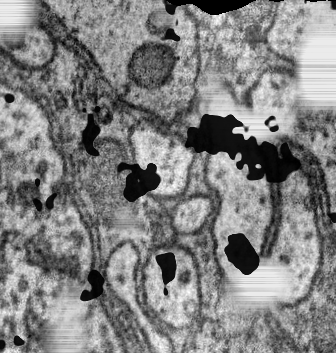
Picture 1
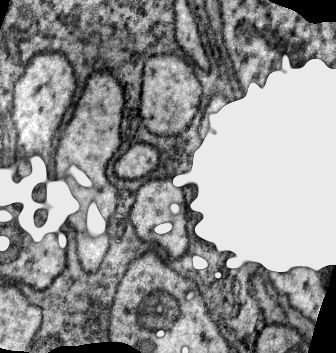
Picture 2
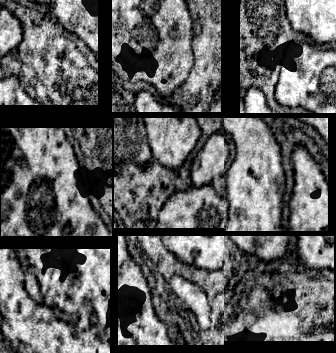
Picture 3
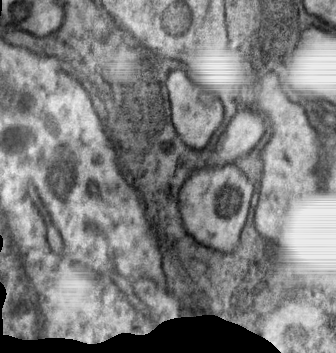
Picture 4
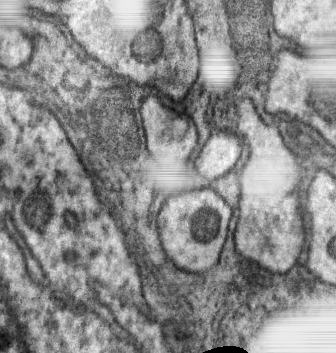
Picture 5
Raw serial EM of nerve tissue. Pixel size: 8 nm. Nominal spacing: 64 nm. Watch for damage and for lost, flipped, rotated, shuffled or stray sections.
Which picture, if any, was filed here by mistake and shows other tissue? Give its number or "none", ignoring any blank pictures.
none

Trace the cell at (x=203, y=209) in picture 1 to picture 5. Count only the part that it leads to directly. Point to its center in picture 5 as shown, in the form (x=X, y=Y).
(x=220, y=154)

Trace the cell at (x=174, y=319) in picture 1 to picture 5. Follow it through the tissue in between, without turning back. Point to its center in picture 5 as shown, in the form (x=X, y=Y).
(x=194, y=224)

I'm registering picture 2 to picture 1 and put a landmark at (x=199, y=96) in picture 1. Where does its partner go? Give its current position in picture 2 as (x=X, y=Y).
(x=115, y=274)

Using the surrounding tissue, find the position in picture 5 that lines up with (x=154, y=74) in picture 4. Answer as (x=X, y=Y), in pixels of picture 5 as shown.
(x=127, y=102)

